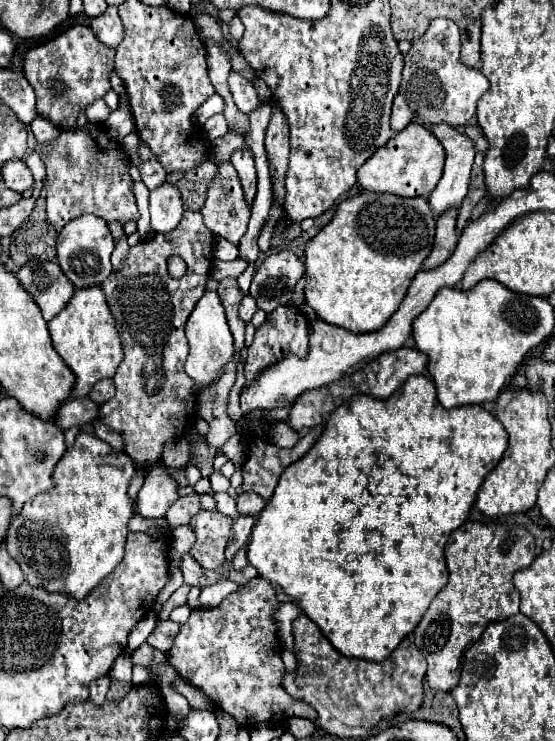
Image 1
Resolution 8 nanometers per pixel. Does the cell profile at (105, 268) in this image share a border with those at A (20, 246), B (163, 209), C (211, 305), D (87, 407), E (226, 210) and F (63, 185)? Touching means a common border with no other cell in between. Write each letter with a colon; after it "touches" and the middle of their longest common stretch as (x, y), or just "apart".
A: touches (56, 246)
B: apart
C: apart
D: apart
E: apart
F: touches (84, 214)

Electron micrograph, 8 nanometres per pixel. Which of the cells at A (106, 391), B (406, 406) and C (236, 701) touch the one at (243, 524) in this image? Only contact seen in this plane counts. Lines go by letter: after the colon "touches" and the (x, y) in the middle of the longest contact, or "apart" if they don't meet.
A: apart
B: touches (251, 532)
C: apart

